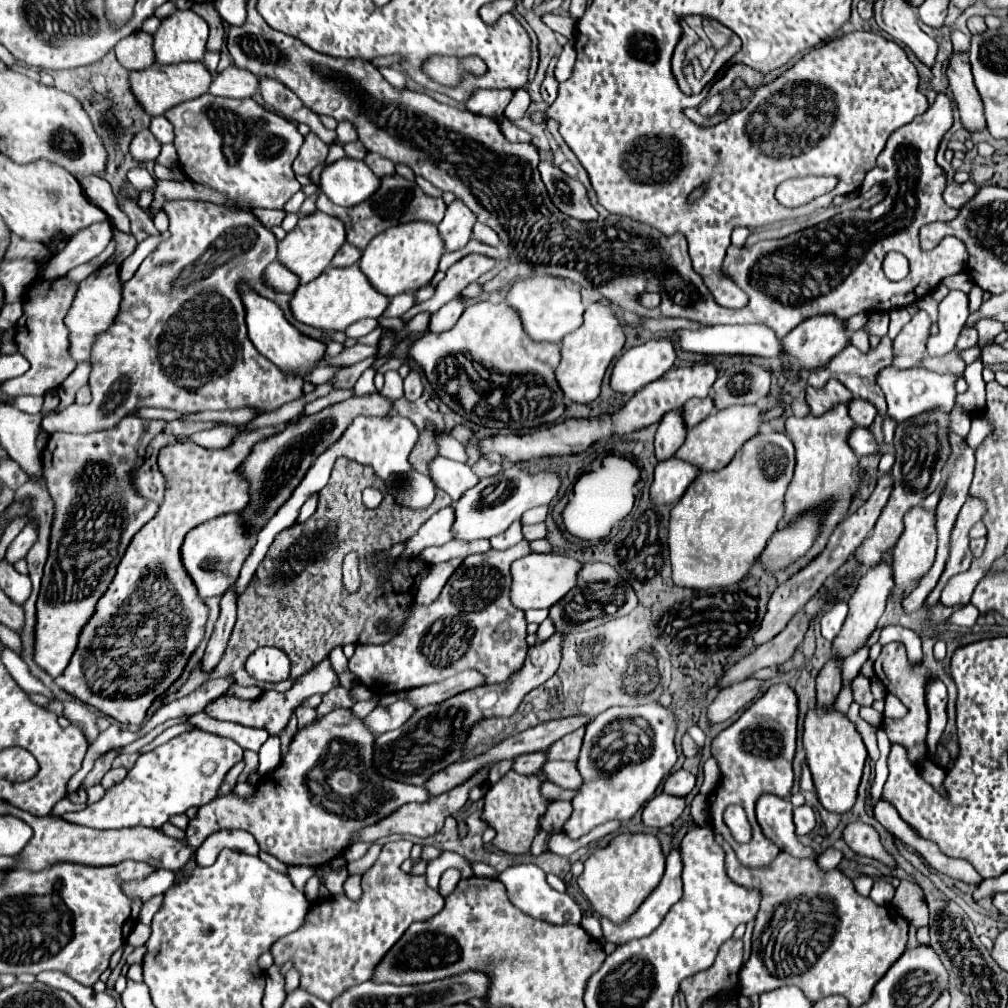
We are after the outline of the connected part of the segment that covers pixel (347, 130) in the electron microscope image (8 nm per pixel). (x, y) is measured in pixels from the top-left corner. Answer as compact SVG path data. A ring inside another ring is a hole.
M340 122L338 128L336 128L336 144L348 144L348 142L356 142L358 140L358 134L356 134L356 128L350 124L350 122Z

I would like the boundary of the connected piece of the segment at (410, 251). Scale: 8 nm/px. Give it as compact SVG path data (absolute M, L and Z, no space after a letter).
M428 222L398 224L378 234L374 240L370 240L360 258L360 270L380 294L394 298L406 292L414 294L416 290L426 286L436 274L442 254L444 254L444 242L434 224Z

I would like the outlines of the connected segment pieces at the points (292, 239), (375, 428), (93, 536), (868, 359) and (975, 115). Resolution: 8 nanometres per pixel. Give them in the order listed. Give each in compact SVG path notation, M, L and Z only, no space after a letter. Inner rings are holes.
M316 210L310 216L302 216L296 228L288 232L284 240L280 240L276 262L286 266L290 272L294 272L300 278L300 284L304 284L318 278L330 266L334 254L340 250L344 242L346 242L346 232L344 232L342 222L334 216L328 216Z
M358 416L358 418L350 424L350 428L342 434L342 438L340 438L334 446L330 446L330 448L314 462L314 466L306 472L306 476L304 476L304 480L300 482L300 486L294 490L292 498L276 512L276 516L264 526L264 530L260 530L258 542L256 542L254 550L250 552L250 558L246 558L246 562L244 562L242 570L240 570L240 578L238 578L238 584L236 584L238 594L242 594L242 590L250 584L250 580L252 580L252 576L254 576L254 572L256 572L260 560L264 558L268 546L272 544L274 536L276 536L282 528L290 526L290 524L298 518L298 512L300 512L302 504L306 502L306 498L308 498L312 492L318 492L320 488L326 486L326 480L330 478L330 468L334 466L334 462L336 462L338 458L350 458L350 460L354 460L354 462L360 462L360 464L364 464L364 466L370 466L370 468L374 470L374 474L386 484L386 490L398 500L398 506L408 506L408 508L412 508L412 510L428 508L428 506L434 502L434 498L436 498L436 486L434 486L434 482L432 482L426 474L418 472L418 470L408 462L408 456L410 456L410 452L412 452L412 448L414 448L414 444L416 444L416 440L418 440L418 430L416 430L416 426L414 426L410 420L406 420L406 418L400 418L400 416L392 416L392 418L372 418L372 416L366 418L366 416Z
M126 416L112 430L102 430L94 434L52 434L48 446L42 452L44 464L44 482L54 498L56 516L52 526L52 542L50 556L44 568L42 588L36 602L36 626L34 626L34 662L46 670L52 678L60 676L70 662L70 656L76 648L78 634L82 626L90 620L98 598L106 592L106 586L112 582L116 574L116 566L124 556L134 534L150 522L158 504L140 498L128 480L128 470L142 464L144 448L148 442L166 428L166 422L150 422L138 416Z
M884 336L882 340L880 340L880 344L878 344L876 348L872 348L870 352L866 352L866 354L862 354L856 346L848 344L848 346L846 346L846 348L844 348L844 350L842 350L842 352L824 368L824 370L814 372L814 374L808 376L808 386L820 390L822 386L826 386L826 382L828 382L830 378L834 378L834 380L842 382L854 396L860 396L862 400L874 402L874 406L876 406L878 413L881 416L884 416L884 424L882 424L884 440L886 440L886 442L892 442L896 422L892 422L892 420L888 418L888 414L886 414L886 400L882 398L880 386L874 382L874 378L878 378L878 374L880 374L886 366L890 366L890 364L892 364L892 340L888 338L888 336ZM874 386L876 386L876 394L874 394Z
M952 54L950 66L946 70L950 80L950 90L954 94L954 102L960 112L960 120L968 132L982 132L986 130L984 106L980 94L974 86L968 54Z

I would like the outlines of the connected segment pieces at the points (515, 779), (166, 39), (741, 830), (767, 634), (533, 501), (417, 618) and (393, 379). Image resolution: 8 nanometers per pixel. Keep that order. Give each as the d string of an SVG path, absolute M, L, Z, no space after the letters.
M508 772L502 780L498 780L498 784L492 784L490 790L486 792L484 800L484 814L482 818L496 828L496 838L492 840L492 844L506 852L506 854L526 854L530 852L530 842L538 830L538 818L546 812L548 800L544 800L540 796L540 784L544 782L544 776L522 776L516 772Z
M178 10L162 20L154 38L158 64L180 64L202 60L206 52L208 24L192 10Z
M730 805L725 810L723 818L737 842L747 843L751 840L752 828L742 807Z
M884 474L884 476L878 480L872 496L866 500L866 504L860 506L854 514L848 514L842 522L838 522L838 526L834 528L834 532L832 532L826 548L822 550L822 554L820 554L818 558L814 558L814 562L806 564L798 574L786 578L786 582L782 582L782 584L776 588L776 592L772 594L770 602L768 602L766 618L762 620L760 630L754 634L754 642L756 642L758 646L764 644L764 642L768 642L768 640L772 640L778 632L782 632L782 630L786 628L786 624L790 622L790 618L792 618L798 610L802 610L802 608L806 606L806 602L822 588L824 580L826 580L828 576L832 576L832 574L848 560L848 556L854 554L854 550L862 544L862 540L872 532L872 528L874 528L874 524L876 524L876 520L878 520L884 504L888 502L890 492L892 492L892 476L890 476L890 474Z
M518 466L502 470L496 476L480 480L474 488L470 488L454 506L454 538L472 542L478 538L492 538L502 534L510 522L518 522L522 514L534 506L550 504L560 488L560 478L556 474L526 474Z
M522 540L508 550L492 548L484 554L464 558L442 588L438 600L430 606L414 604L402 628L386 644L358 644L350 658L350 670L374 694L404 692L442 682L466 668L478 670L486 684L506 682L522 668L528 652L524 612L514 608L508 598L510 564L530 552L528 542Z
M390 370L390 372L384 374L384 378L386 378L386 382L384 382L384 388L380 390L380 394L384 398L390 398L390 402L400 400L404 396L402 394L402 378L400 378L400 374L394 372L394 370Z

